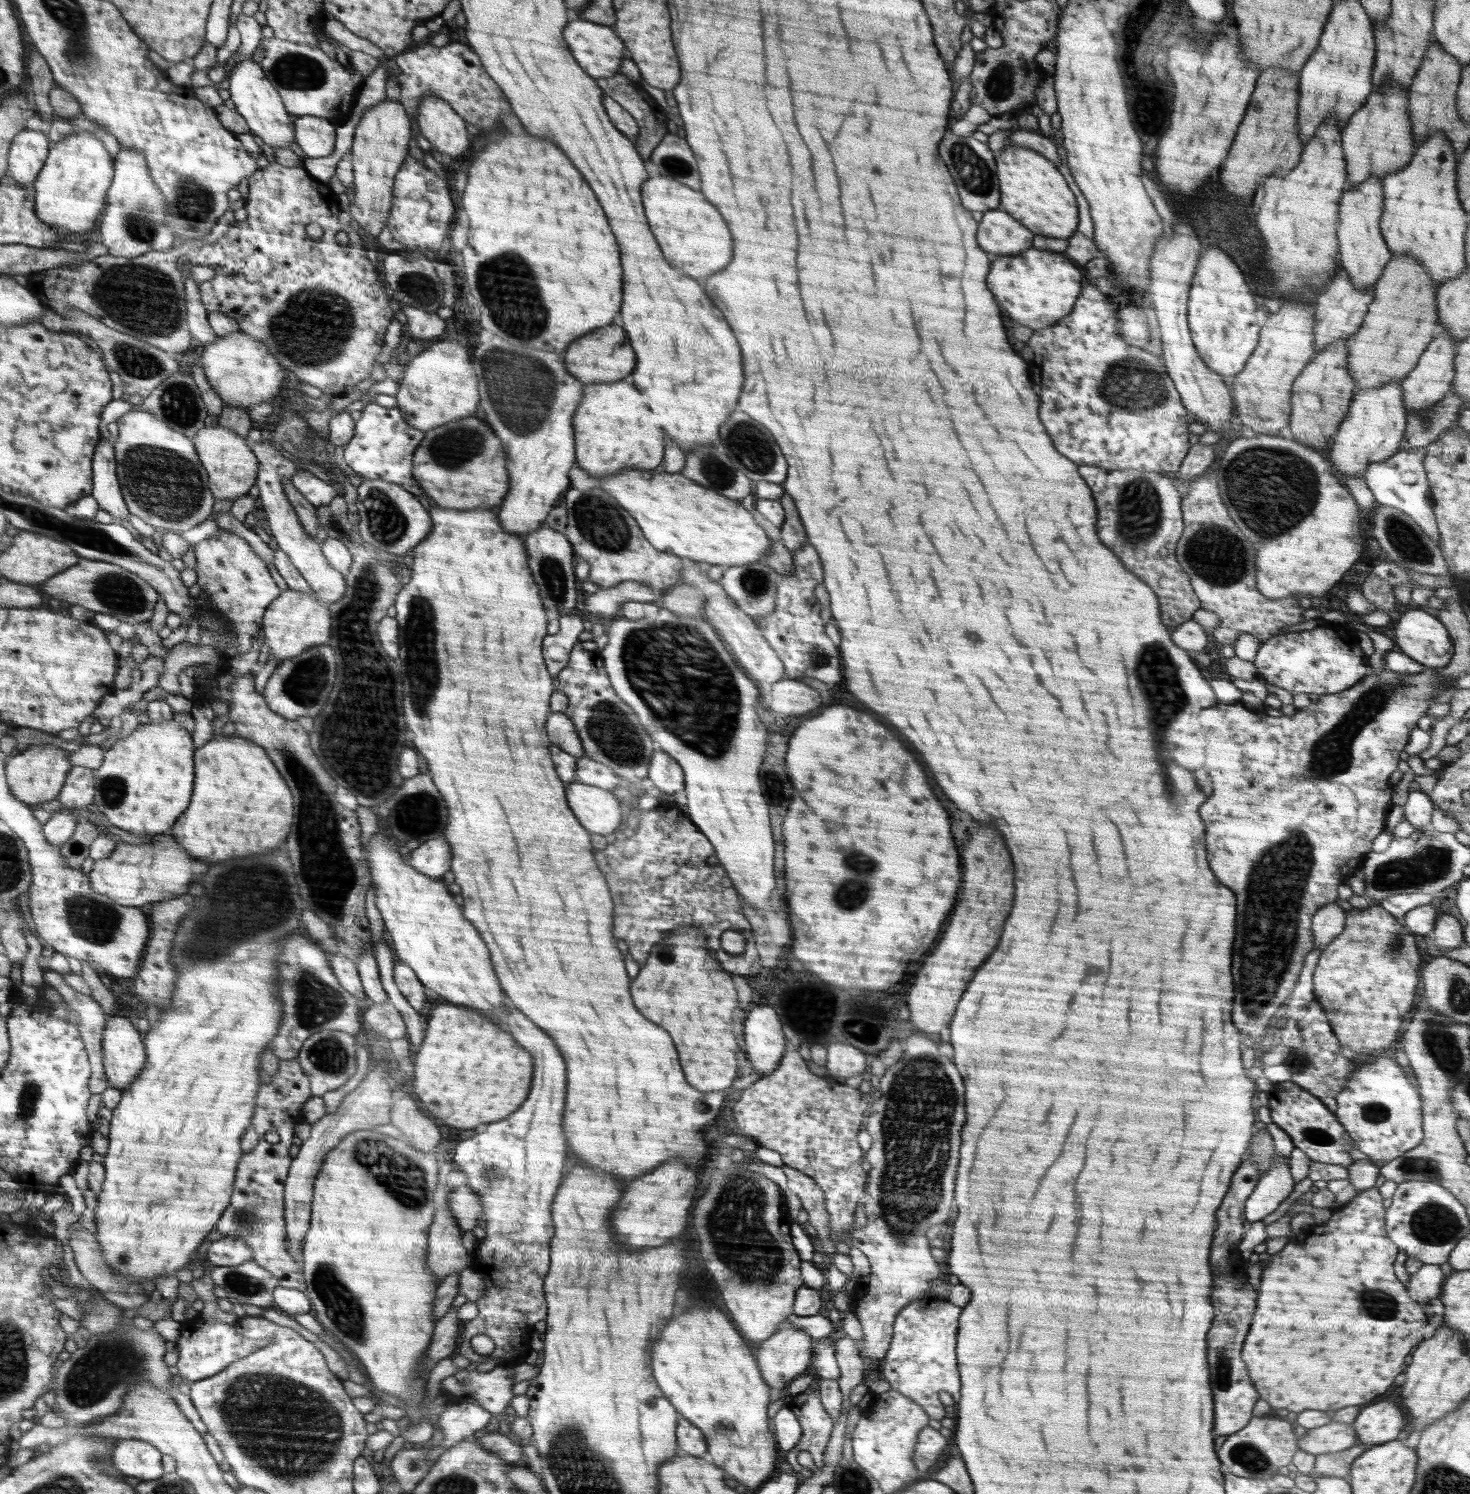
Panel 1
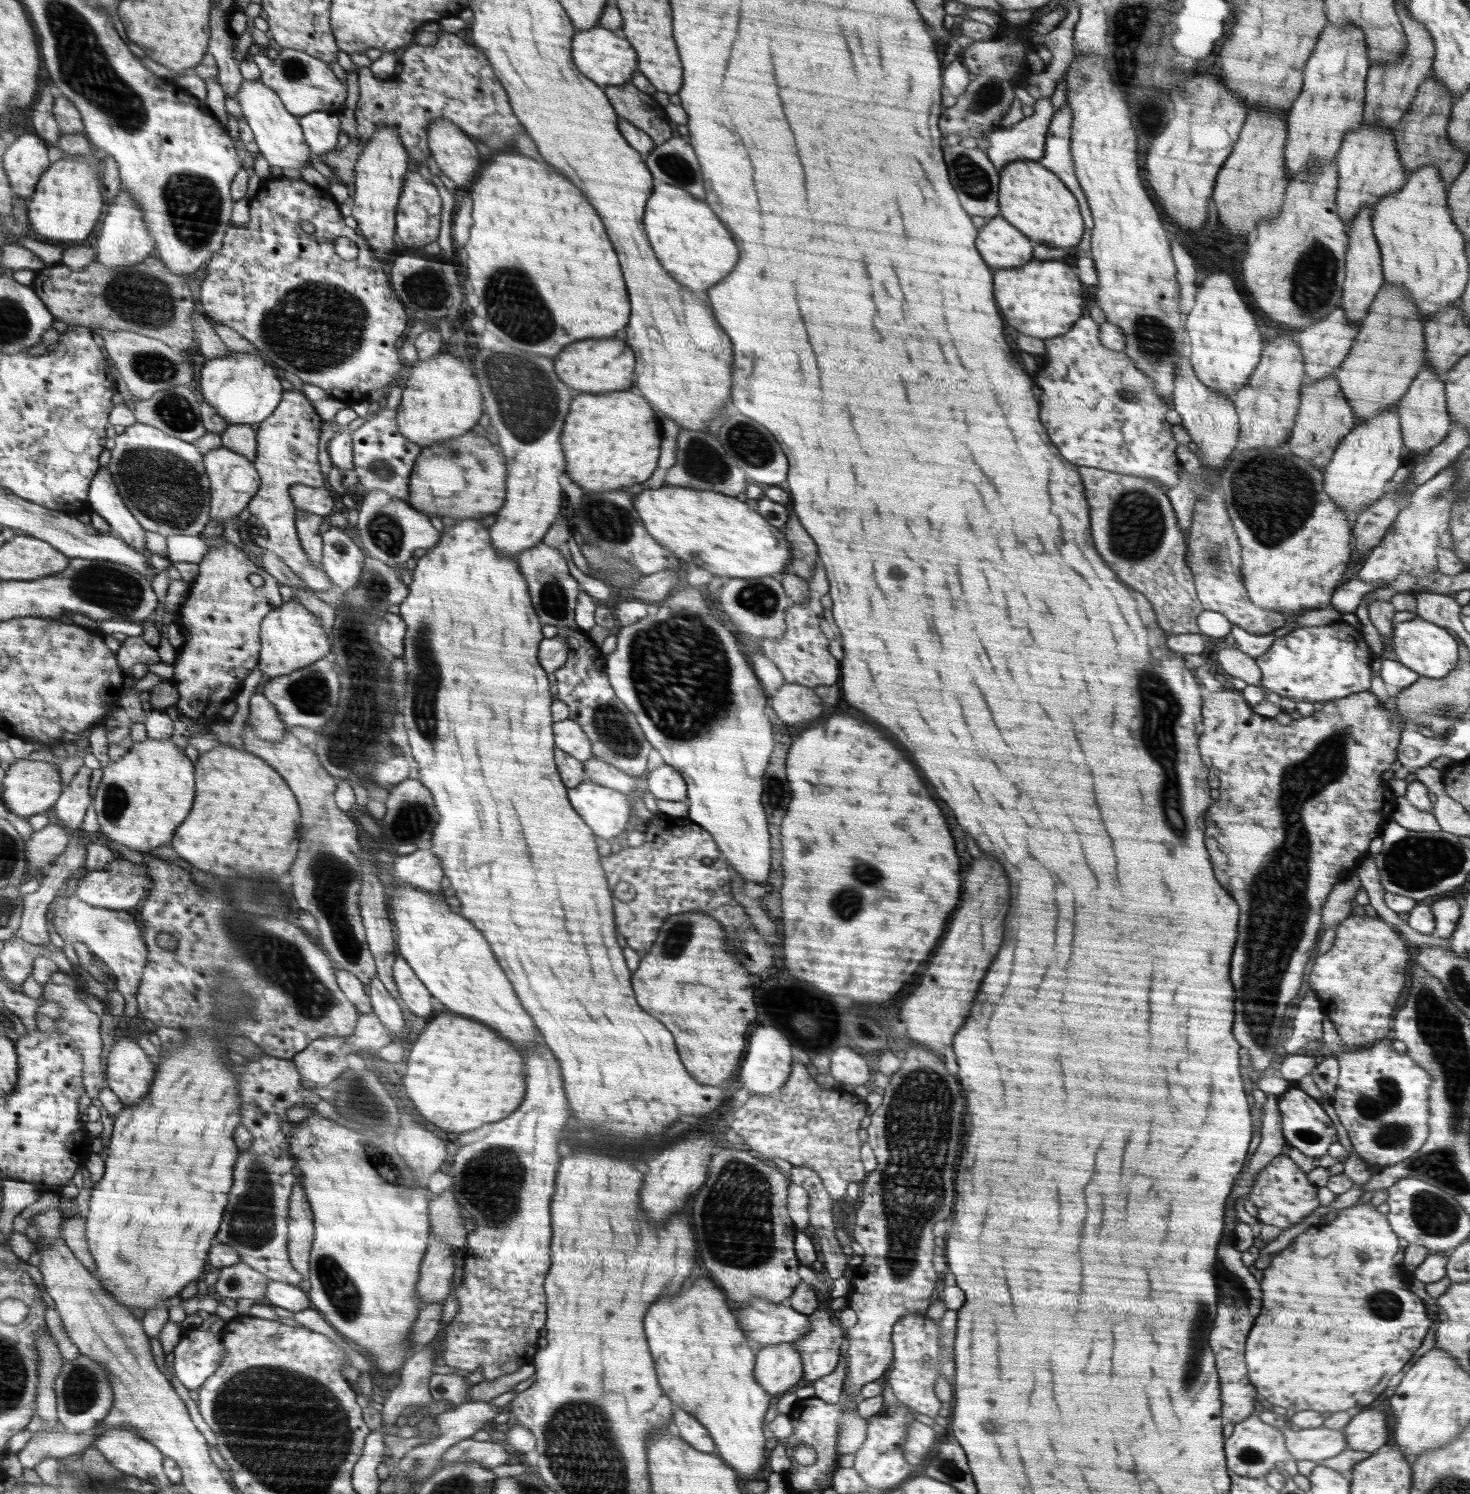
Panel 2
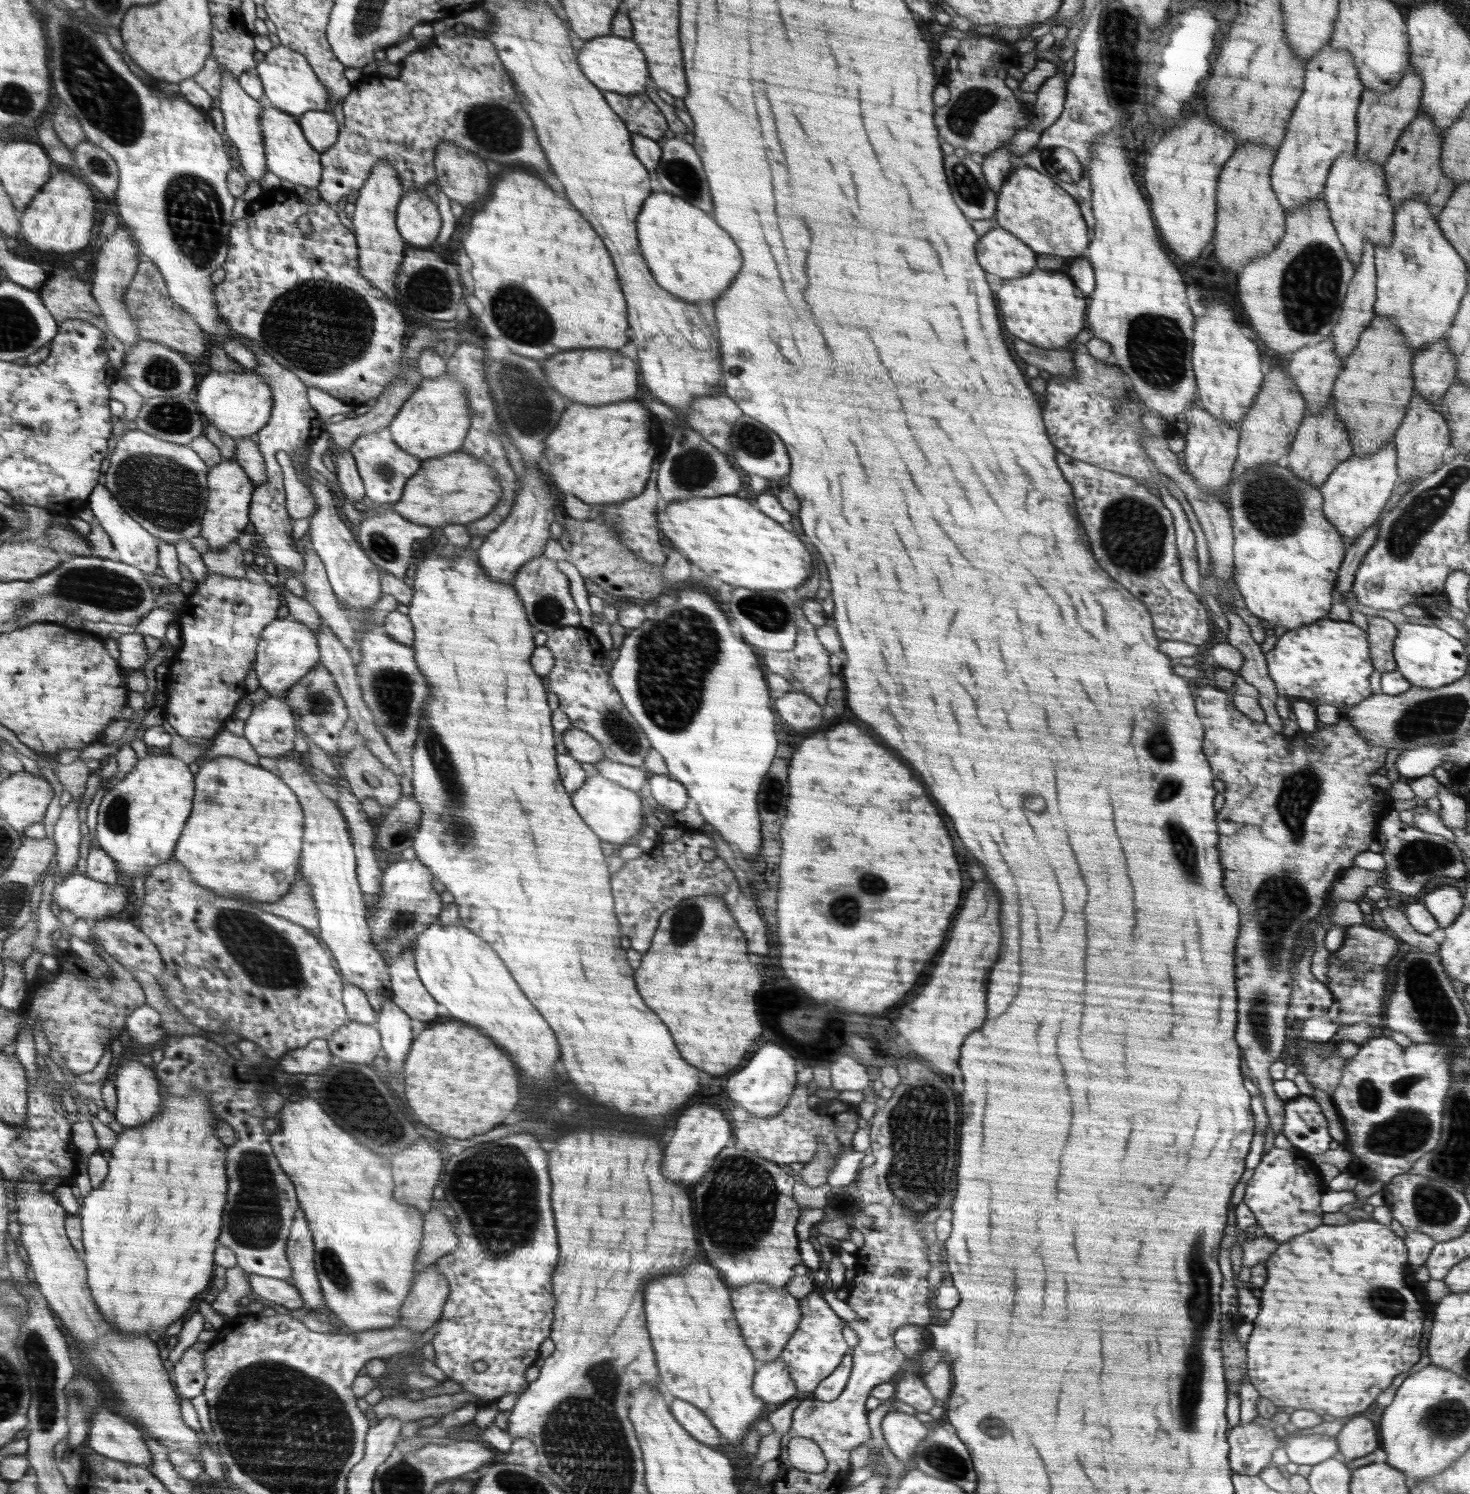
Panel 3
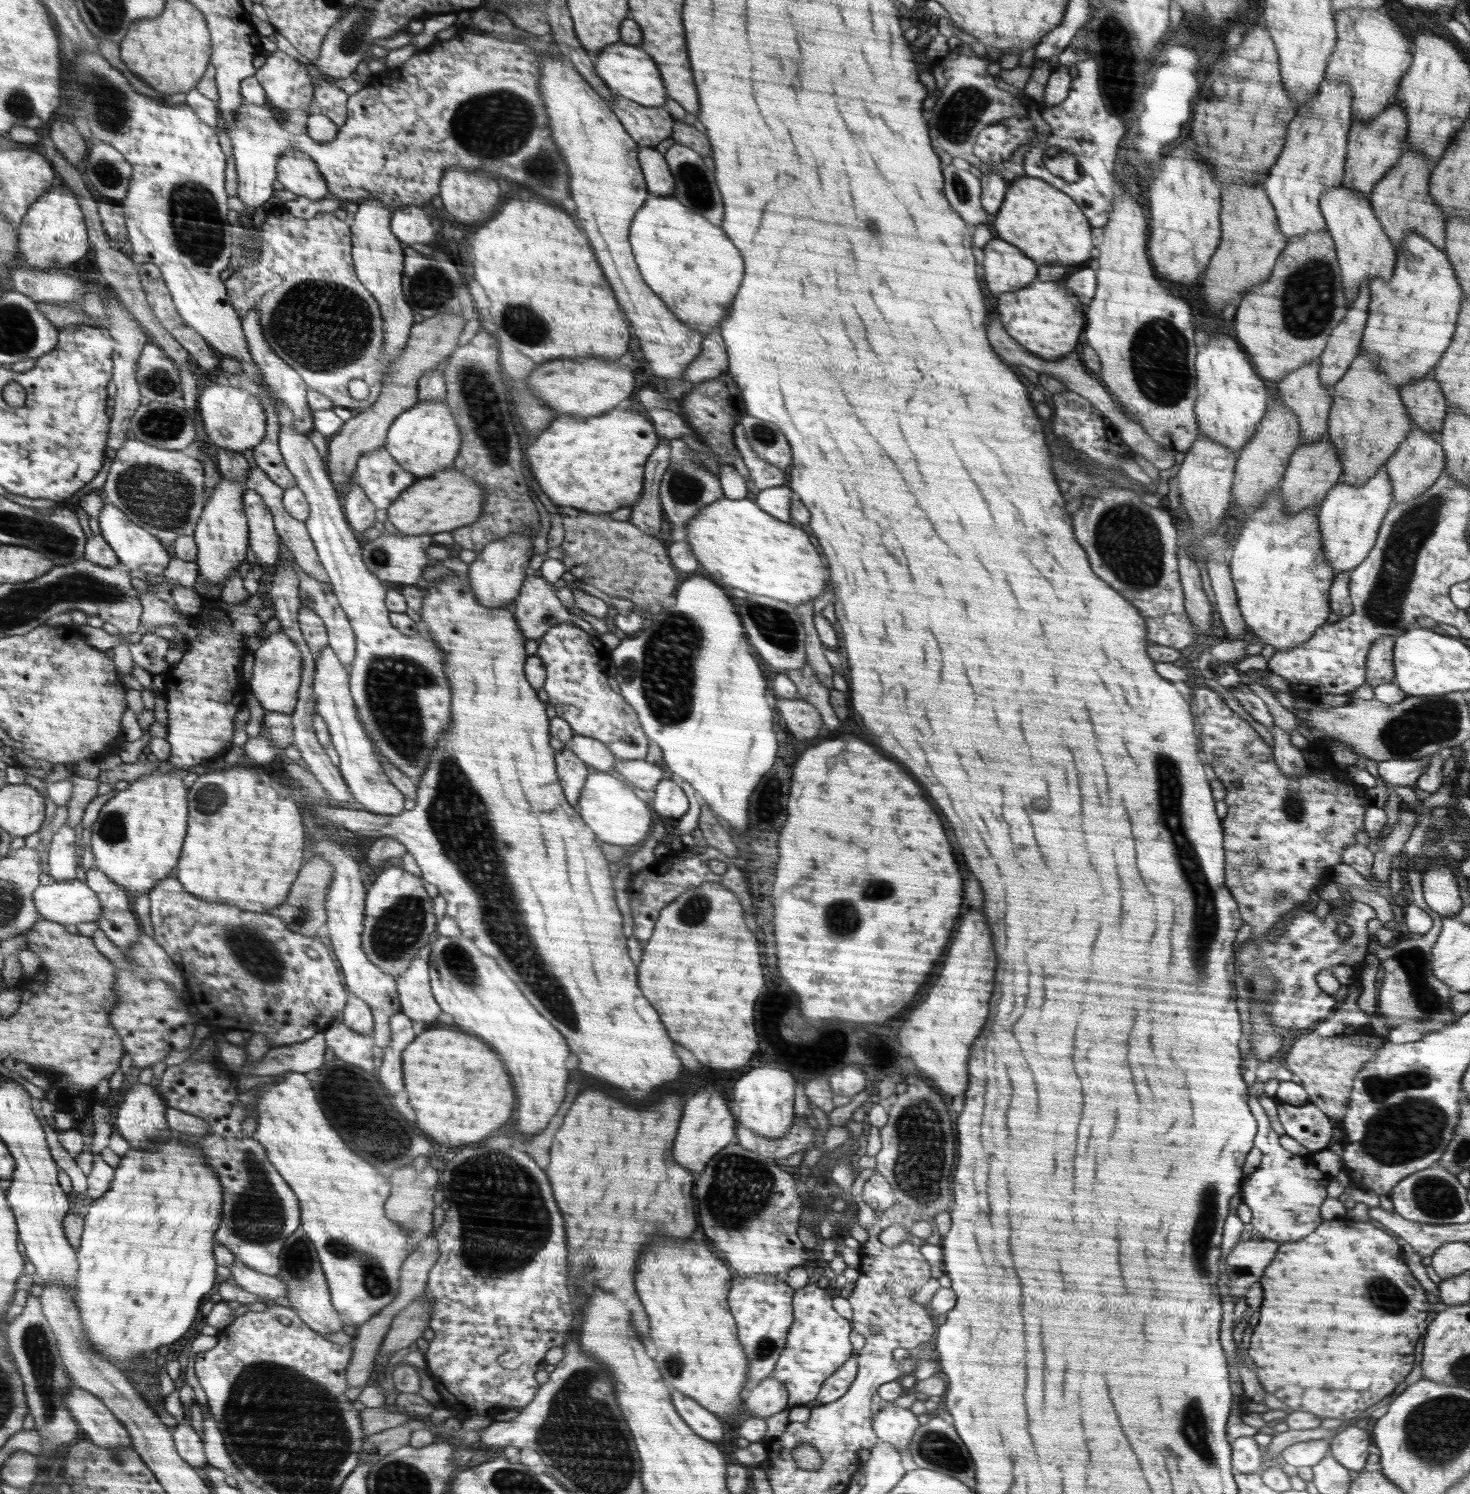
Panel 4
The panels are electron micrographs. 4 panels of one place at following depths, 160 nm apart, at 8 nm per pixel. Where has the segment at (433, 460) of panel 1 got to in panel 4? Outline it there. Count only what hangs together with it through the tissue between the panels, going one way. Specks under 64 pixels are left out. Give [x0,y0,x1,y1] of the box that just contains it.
[387,466,485,536]

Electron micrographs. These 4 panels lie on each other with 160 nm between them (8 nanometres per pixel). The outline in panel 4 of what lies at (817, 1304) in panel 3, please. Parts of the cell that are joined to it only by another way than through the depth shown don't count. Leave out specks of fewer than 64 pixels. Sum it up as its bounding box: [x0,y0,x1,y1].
[771,1284,854,1408]

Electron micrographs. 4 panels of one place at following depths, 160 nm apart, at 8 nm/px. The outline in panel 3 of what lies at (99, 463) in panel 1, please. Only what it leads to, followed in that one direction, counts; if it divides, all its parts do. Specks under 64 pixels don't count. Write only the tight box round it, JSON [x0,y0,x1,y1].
[87,485,160,575]

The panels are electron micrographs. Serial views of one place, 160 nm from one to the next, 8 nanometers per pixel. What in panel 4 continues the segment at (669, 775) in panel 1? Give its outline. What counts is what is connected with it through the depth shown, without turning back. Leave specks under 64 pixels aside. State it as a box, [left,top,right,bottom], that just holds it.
[652,776,688,820]

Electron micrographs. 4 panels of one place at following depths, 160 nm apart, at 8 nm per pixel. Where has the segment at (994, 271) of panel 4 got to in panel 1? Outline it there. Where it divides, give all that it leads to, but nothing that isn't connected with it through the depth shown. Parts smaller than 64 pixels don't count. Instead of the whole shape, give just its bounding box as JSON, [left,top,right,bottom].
[976,208,1035,256]

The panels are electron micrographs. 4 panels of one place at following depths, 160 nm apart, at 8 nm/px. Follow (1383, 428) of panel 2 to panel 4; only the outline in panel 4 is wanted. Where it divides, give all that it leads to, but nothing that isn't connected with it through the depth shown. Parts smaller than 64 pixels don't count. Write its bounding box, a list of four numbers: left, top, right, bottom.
[1318,466,1393,574]

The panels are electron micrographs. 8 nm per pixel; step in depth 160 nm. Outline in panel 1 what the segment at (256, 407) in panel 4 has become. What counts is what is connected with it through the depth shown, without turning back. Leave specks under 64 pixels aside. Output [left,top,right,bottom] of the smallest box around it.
[200,331,284,412]

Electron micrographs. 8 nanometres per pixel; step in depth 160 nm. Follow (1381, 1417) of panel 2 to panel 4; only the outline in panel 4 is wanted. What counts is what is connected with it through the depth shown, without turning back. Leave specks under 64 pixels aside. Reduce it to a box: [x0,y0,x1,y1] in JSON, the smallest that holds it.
[1329,1426,1372,1472]

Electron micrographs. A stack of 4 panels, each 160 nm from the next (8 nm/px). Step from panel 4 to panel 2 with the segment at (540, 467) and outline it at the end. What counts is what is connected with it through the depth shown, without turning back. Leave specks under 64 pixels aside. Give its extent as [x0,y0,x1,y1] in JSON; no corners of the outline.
[564,392,660,492]

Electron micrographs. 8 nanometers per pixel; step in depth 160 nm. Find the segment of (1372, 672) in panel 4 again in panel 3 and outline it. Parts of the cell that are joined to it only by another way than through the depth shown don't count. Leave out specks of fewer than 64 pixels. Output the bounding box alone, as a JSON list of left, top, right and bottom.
[1366,617,1398,674]

